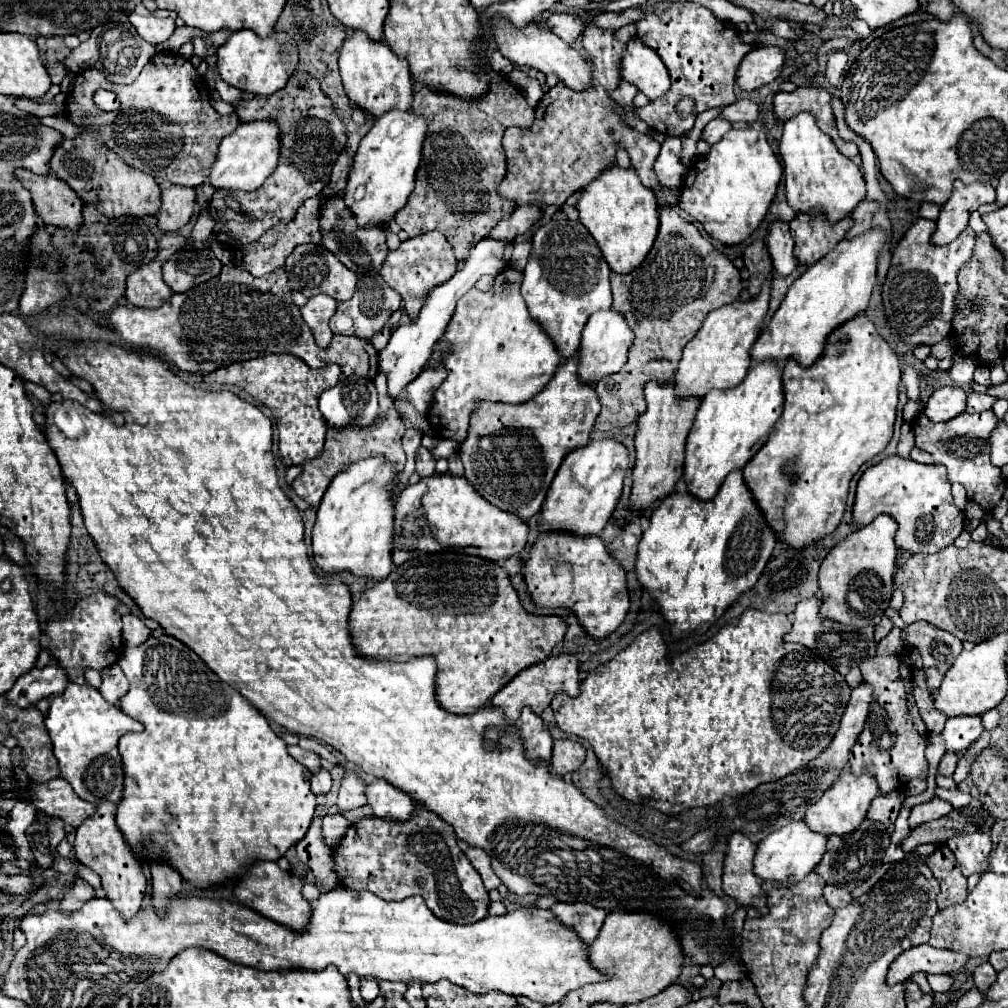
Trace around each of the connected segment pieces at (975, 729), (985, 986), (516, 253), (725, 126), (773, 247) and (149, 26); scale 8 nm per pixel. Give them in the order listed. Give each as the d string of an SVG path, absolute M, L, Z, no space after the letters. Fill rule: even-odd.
M950 717L942 731L948 753L966 751L984 731L980 717Z
M982 963L982 965L976 967L972 977L974 977L974 983L976 983L978 991L986 993L990 989L990 985L994 983L994 979L996 979L996 971L994 971L994 967L990 963Z
M526 239L516 241L514 243L510 265L516 267L516 269L524 269L526 267L526 261L528 261L528 255L530 255L530 241L526 241Z
M716 117L716 119L712 119L712 121L704 127L702 137L712 145L712 143L716 143L718 139L722 139L722 135L728 133L730 129L732 129L732 123L730 123L730 121L726 121L726 119L722 119L722 117Z
M776 221L768 235L768 251L774 261L774 271L780 277L788 277L798 267L798 259L794 257L794 239L788 231L788 225Z
M132 11L132 13L128 15L128 21L136 27L138 35L140 35L144 41L152 43L152 45L166 41L166 39L174 33L174 29L176 29L172 17L164 17L164 19L154 17L154 15L146 15L146 17L144 17L144 15L138 15L138 13Z

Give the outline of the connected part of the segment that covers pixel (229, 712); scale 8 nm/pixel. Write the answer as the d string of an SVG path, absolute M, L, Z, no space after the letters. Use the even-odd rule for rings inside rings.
M152 633L146 639L146 643L138 645L138 647L126 647L122 651L122 657L118 659L118 663L130 681L128 693L120 699L120 709L126 715L140 721L144 725L144 731L122 735L118 741L126 781L124 781L124 797L122 797L122 801L118 805L118 813L116 813L116 823L118 823L120 831L124 833L126 841L132 845L132 849L142 859L142 863L146 863L146 859L164 859L172 867L176 867L180 871L180 875L186 881L190 881L194 887L210 887L210 885L222 883L230 877L238 877L242 871L246 871L246 867L254 859L270 859L270 861L280 859L288 851L288 847L292 847L296 841L300 841L306 835L310 821L314 817L314 807L316 807L316 797L310 791L312 773L308 767L302 767L294 757L290 757L286 743L272 731L272 727L268 725L264 715L260 715L246 699L242 699L238 691L232 691L224 683L218 683L218 687L222 687L222 689L216 687L212 691L210 667L192 649L188 649L182 641L178 641L176 637L170 637L166 633ZM132 783L150 789L150 793L132 793Z

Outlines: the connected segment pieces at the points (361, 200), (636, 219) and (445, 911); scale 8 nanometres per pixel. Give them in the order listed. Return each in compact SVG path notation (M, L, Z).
M388 111L376 119L372 129L364 135L358 155L352 161L348 187L344 191L346 205L352 207L354 217L362 227L366 223L386 223L398 209L406 205L408 195L414 191L416 169L422 159L422 143L426 139L428 119L414 111Z
M612 165L592 179L576 203L580 223L600 245L604 259L614 273L630 273L648 255L658 233L658 203L652 189L644 187L634 167Z
M416 803L412 817L402 823L362 817L350 825L332 853L332 867L344 889L366 889L386 901L420 895L428 909L448 923L468 925L488 915L488 891L482 887L478 871L474 871L458 847L454 829L420 803Z

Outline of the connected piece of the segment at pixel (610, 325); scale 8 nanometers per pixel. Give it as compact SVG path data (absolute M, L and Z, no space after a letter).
M606 309L606 311L596 311L594 315L590 315L590 319L584 327L584 333L582 333L582 343L580 343L578 373L580 373L582 381L596 383L604 375L620 371L622 365L626 363L626 353L628 353L632 341L634 341L634 333L628 327L622 313L618 313L614 309Z

